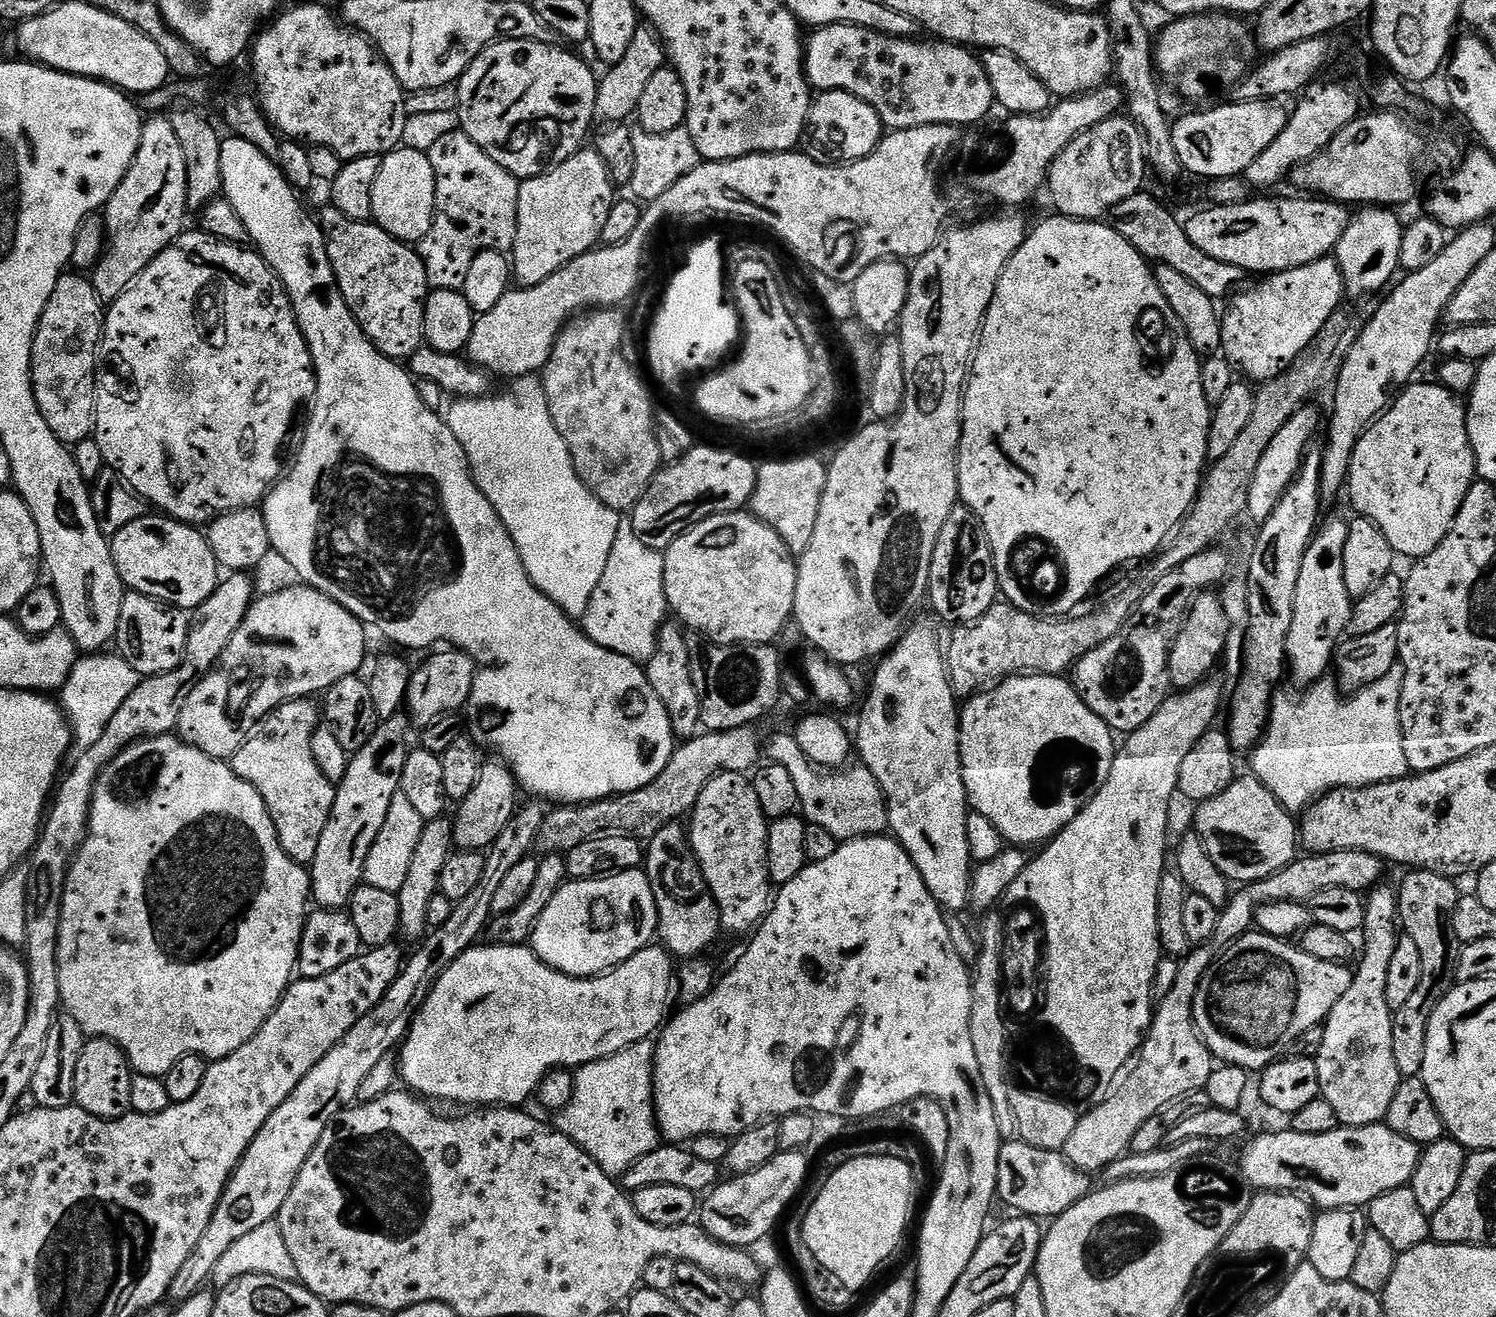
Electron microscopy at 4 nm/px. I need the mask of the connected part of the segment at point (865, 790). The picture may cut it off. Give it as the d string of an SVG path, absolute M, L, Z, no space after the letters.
M792 734L778 737L769 748L767 745L766 756L771 763L786 766L790 778L794 778L803 819L808 824L822 826L822 830L830 830L837 842L856 840L860 836L879 836L889 831L888 806L874 774L870 774L868 768L848 766L833 772L821 770L806 754L802 754L802 746L798 746Z

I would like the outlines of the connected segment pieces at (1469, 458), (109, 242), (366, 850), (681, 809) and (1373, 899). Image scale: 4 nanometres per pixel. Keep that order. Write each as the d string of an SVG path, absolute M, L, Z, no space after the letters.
M1413 382L1393 399L1388 411L1374 421L1356 443L1346 496L1352 499L1361 517L1373 520L1378 530L1386 534L1386 542L1390 542L1397 557L1409 556L1409 561L1415 562L1430 554L1430 550L1446 538L1466 494L1477 480L1476 455L1468 437L1465 405L1439 382Z
M156 114L143 121L140 130L140 145L138 154L118 190L108 199L108 203L102 209L104 218L104 231L106 243L104 253L96 267L91 269L90 279L94 290L101 302L111 302L118 299L125 290L154 262L162 250L166 250L185 231L184 216L189 215L188 203L186 202L186 158L182 154L182 145L170 126L168 116Z
M404 714L381 720L370 742L366 742L362 750L351 753L346 774L336 785L334 806L326 830L322 830L318 854L314 854L314 862L310 865L311 899L315 903L317 900L320 908L347 909L354 890L364 879L366 854L370 854L370 846L374 846L374 838L378 838L386 814L390 814L390 802L394 802L400 790L402 770L410 751L408 728L410 720Z
M755 727L735 728L725 732L705 731L683 741L673 751L666 770L650 786L627 792L621 796L608 796L593 804L566 804L556 806L545 815L536 848L544 854L567 854L574 846L590 842L599 836L629 836L641 842L651 840L662 826L677 823L691 813L702 790L722 772L751 773L761 763L762 744Z
M1377 886L1367 893L1364 909L1366 918L1362 936L1368 941L1364 944L1364 957L1360 965L1355 965L1350 982L1350 990L1338 998L1334 1010L1330 1010L1328 1019L1322 1027L1322 1046L1314 1057L1318 1066L1318 1082L1322 1099L1334 1106L1334 1114L1338 1114L1341 1125L1345 1128L1365 1128L1371 1124L1379 1124L1386 1118L1386 1110L1390 1110L1390 1101L1394 1099L1394 1090L1398 1090L1402 1079L1397 1064L1394 1062L1394 1038L1392 1037L1393 1011L1386 1002L1386 973L1390 970L1390 958L1394 958L1394 950L1398 939L1398 921L1400 911L1396 901L1397 893L1385 886Z

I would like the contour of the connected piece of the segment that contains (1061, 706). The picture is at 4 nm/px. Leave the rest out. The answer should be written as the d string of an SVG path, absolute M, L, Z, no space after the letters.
M1017 674L1001 680L991 690L981 690L974 696L967 697L963 701L960 713L960 761L962 762L962 778L966 786L966 794L971 811L982 814L1002 834L1002 838L1012 846L1019 846L1025 850L1031 849L1031 844L1043 846L1053 840L1102 790L1106 778L1110 778L1110 766L1114 762L1118 751L1118 740L1109 724L1102 722L1090 706L1076 693L1073 681L1059 676L1042 676L1039 674Z

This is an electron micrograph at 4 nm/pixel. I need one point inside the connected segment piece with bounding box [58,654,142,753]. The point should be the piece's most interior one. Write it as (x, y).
(98, 686)

